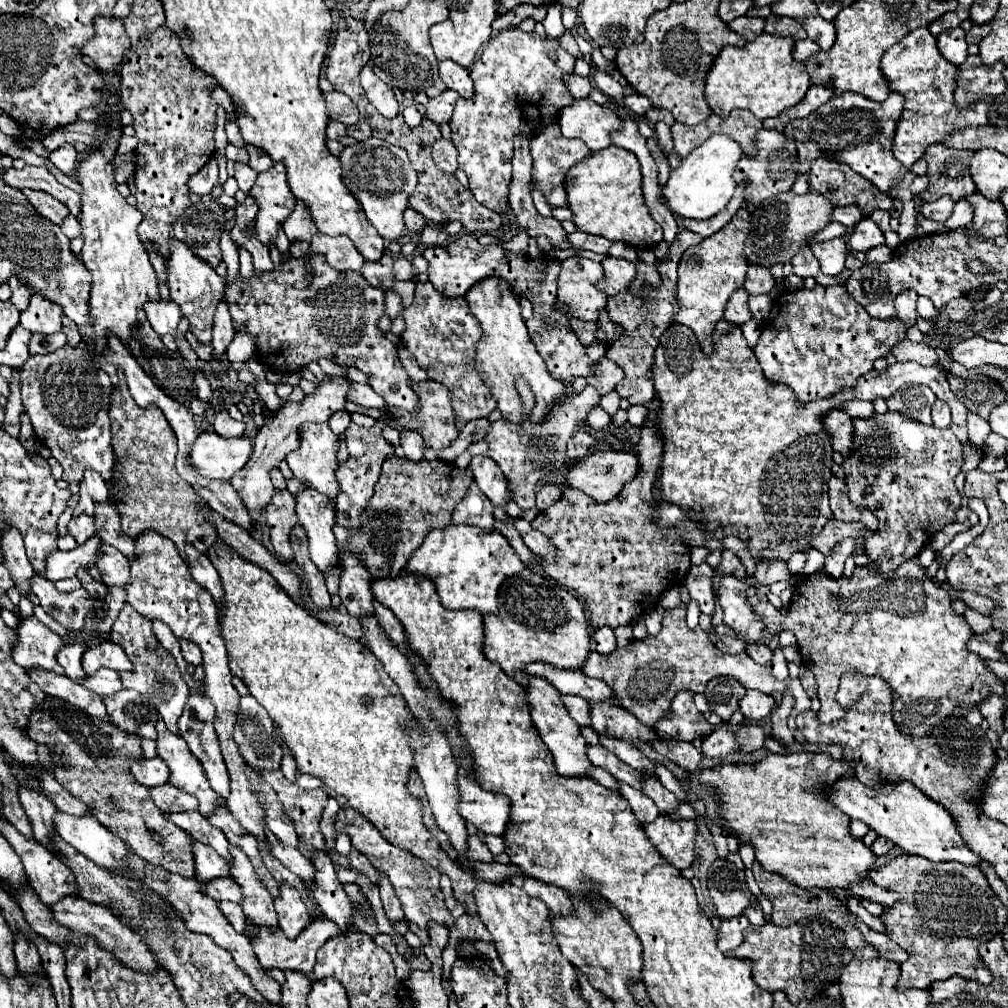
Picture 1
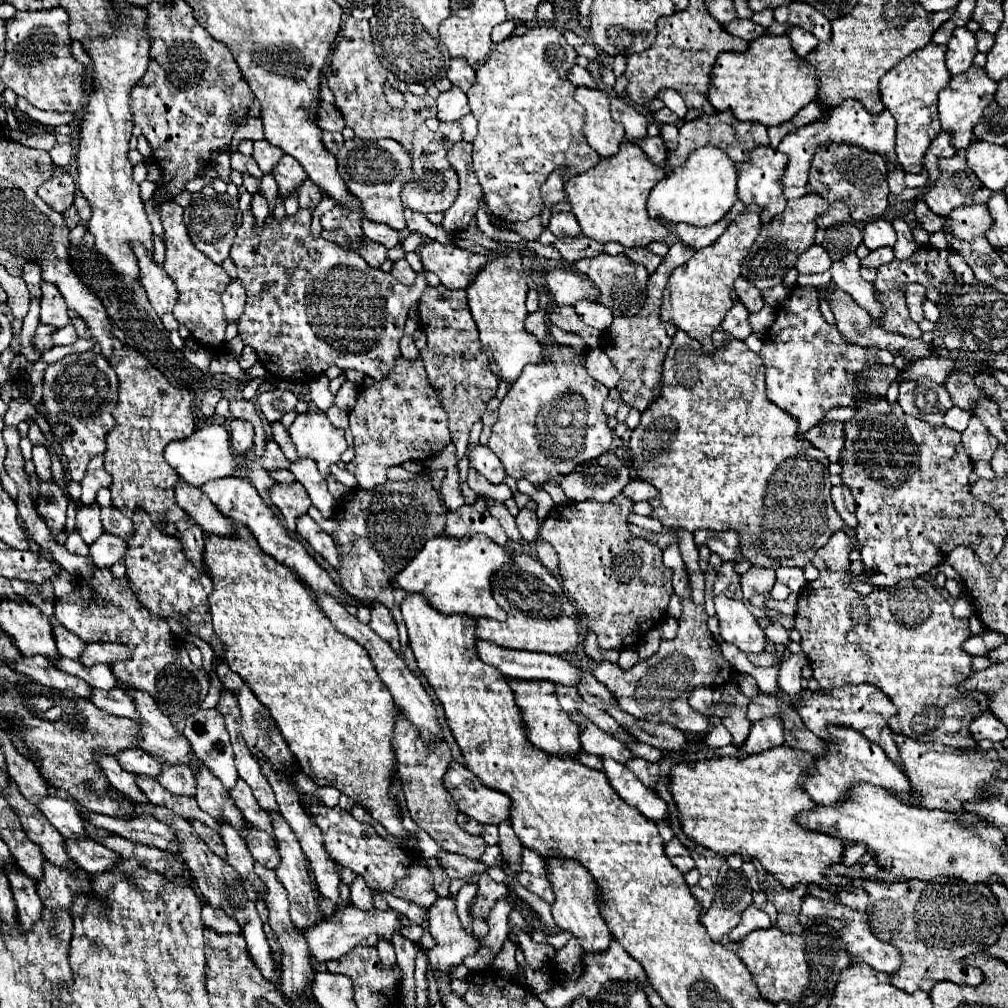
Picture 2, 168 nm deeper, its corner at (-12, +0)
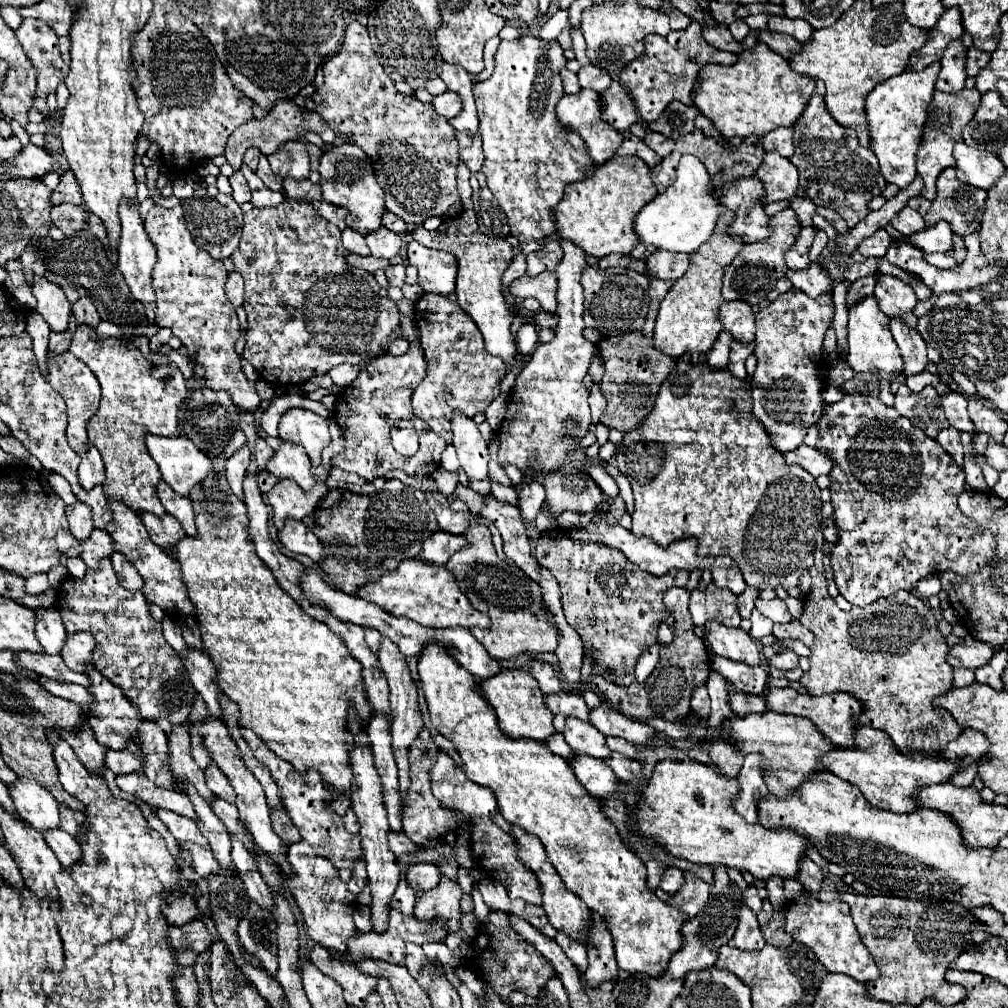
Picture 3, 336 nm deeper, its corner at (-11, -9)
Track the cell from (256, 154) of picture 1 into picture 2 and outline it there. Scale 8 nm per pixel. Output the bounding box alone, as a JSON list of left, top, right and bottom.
[253,141,283,173]

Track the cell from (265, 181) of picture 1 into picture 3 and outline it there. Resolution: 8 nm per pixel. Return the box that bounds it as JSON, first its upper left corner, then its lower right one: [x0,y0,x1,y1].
[268,142,310,178]

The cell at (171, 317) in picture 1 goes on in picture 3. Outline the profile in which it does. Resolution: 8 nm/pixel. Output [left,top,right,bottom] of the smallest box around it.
[118,202,156,304]

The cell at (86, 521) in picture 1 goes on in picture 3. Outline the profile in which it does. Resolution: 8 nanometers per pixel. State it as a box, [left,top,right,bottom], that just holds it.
[66,502,92,542]

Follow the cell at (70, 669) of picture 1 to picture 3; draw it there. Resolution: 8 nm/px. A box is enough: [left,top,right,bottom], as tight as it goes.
[36,610,66,654]

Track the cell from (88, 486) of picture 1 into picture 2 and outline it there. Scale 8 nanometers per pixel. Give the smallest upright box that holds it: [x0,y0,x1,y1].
[81,455,109,505]

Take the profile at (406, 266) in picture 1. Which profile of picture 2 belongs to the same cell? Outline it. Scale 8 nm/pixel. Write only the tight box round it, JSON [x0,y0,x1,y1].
[391,259,417,285]

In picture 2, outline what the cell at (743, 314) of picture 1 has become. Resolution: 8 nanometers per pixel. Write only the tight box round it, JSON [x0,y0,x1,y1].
[721,301,751,339]

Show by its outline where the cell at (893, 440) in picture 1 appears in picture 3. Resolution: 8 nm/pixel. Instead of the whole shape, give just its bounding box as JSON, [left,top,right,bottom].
[816,394,996,606]

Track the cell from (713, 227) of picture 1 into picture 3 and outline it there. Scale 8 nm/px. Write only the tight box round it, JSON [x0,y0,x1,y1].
[648,250,692,280]

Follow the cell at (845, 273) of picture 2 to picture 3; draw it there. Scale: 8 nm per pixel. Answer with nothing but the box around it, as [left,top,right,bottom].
[848,296,902,406]

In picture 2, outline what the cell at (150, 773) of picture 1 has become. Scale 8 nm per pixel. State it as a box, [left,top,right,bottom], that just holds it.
[117,747,161,777]

